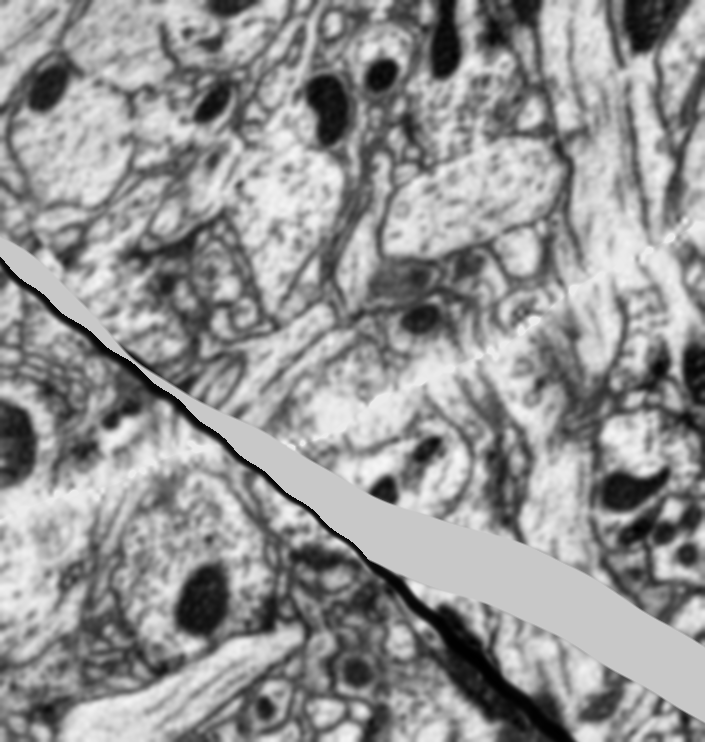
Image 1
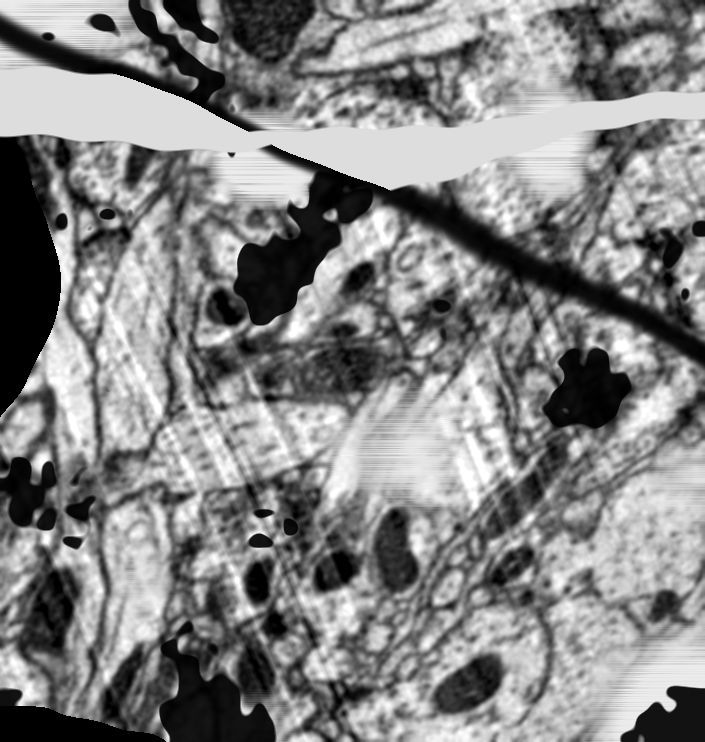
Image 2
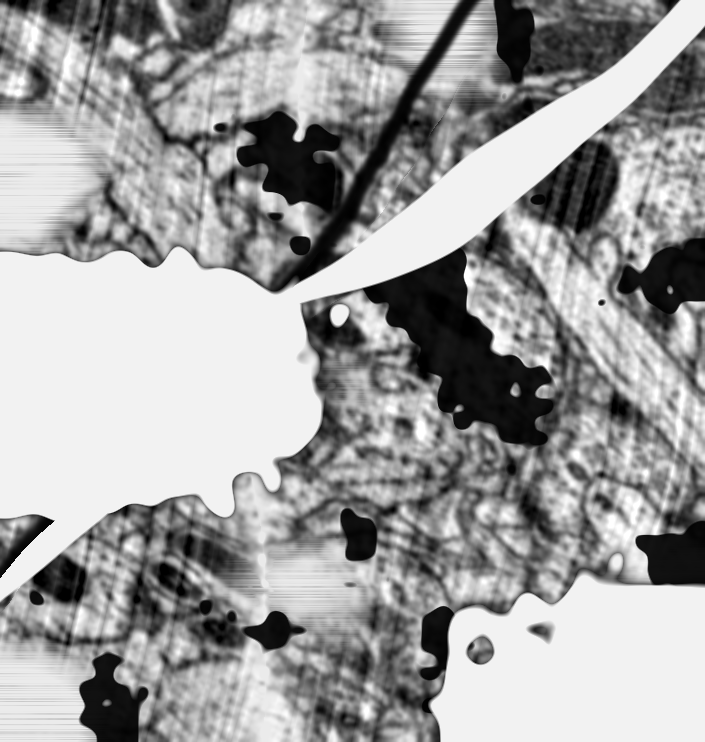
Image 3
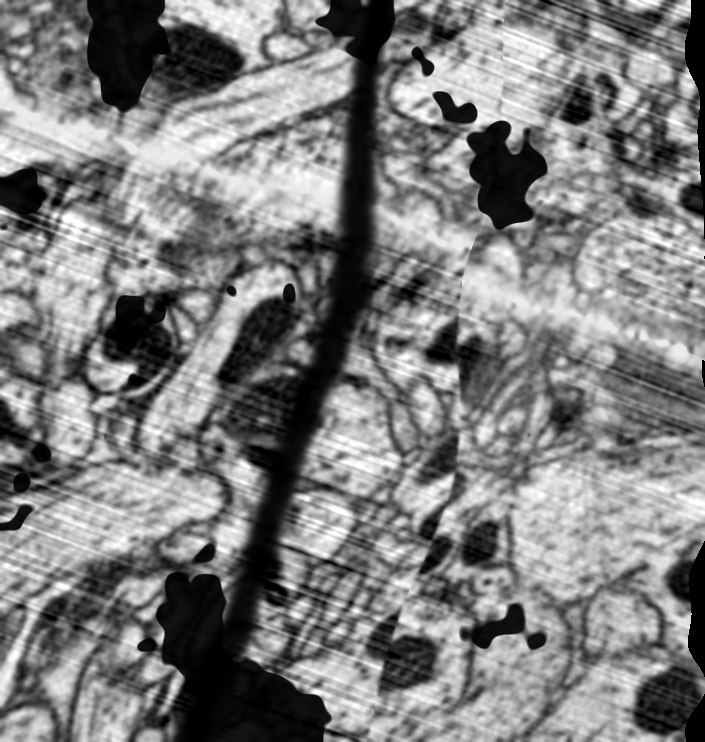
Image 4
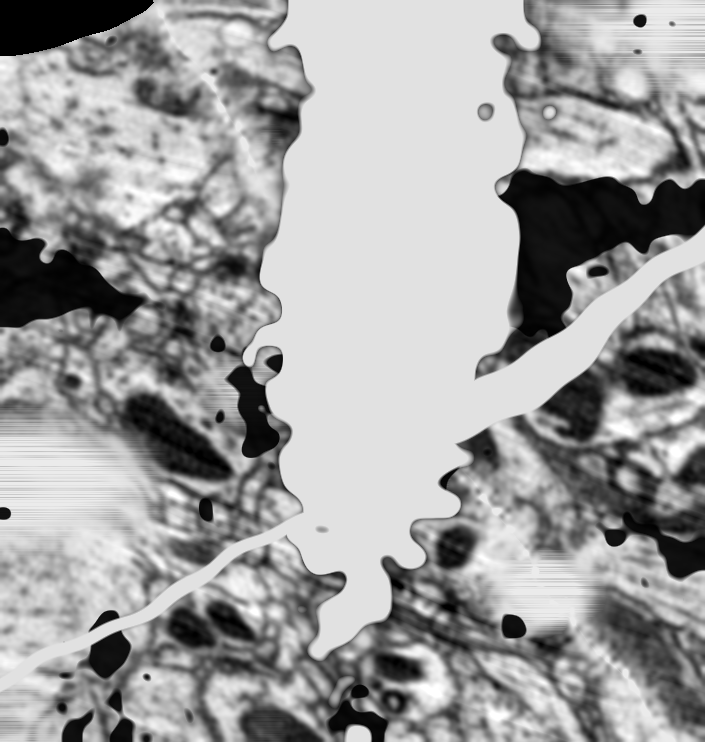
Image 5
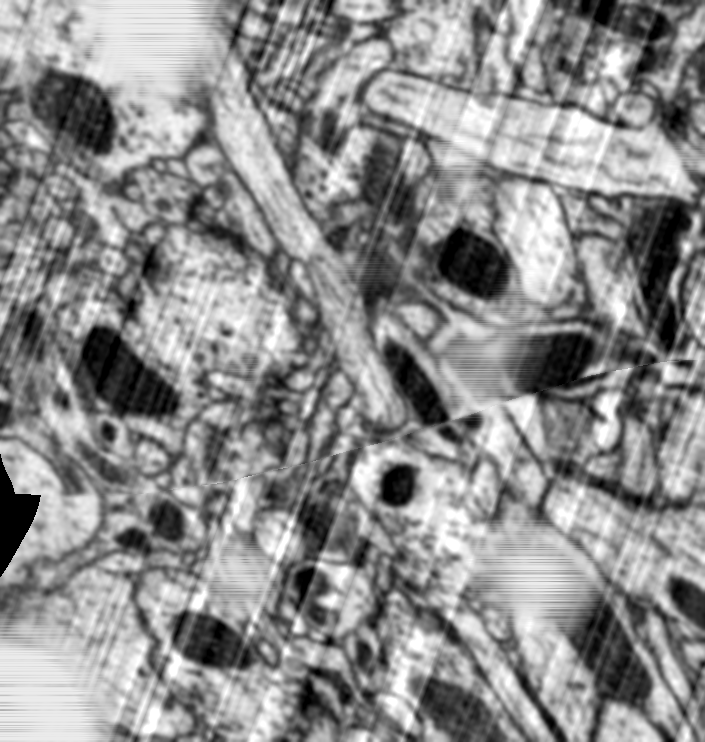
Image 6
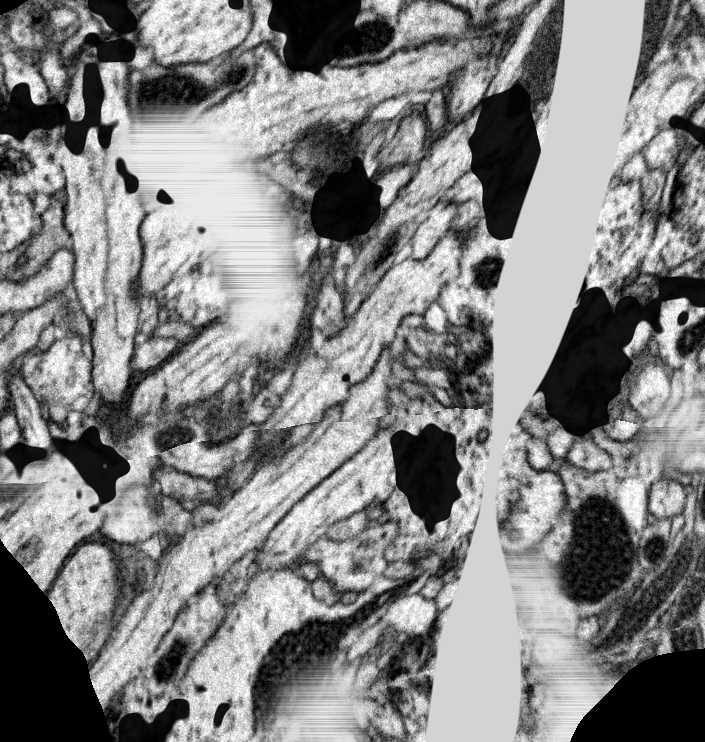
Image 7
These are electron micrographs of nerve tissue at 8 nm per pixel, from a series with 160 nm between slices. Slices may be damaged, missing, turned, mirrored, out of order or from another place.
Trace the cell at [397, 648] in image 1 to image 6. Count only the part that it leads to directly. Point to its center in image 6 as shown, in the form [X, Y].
[327, 116]

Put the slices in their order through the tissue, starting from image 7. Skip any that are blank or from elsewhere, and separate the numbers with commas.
7, 6, 5, 4, 3, 2, 1

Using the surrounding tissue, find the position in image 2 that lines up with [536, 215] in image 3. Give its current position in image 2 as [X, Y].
[291, 48]

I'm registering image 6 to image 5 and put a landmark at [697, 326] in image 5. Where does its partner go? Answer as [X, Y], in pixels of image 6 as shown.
[665, 318]

